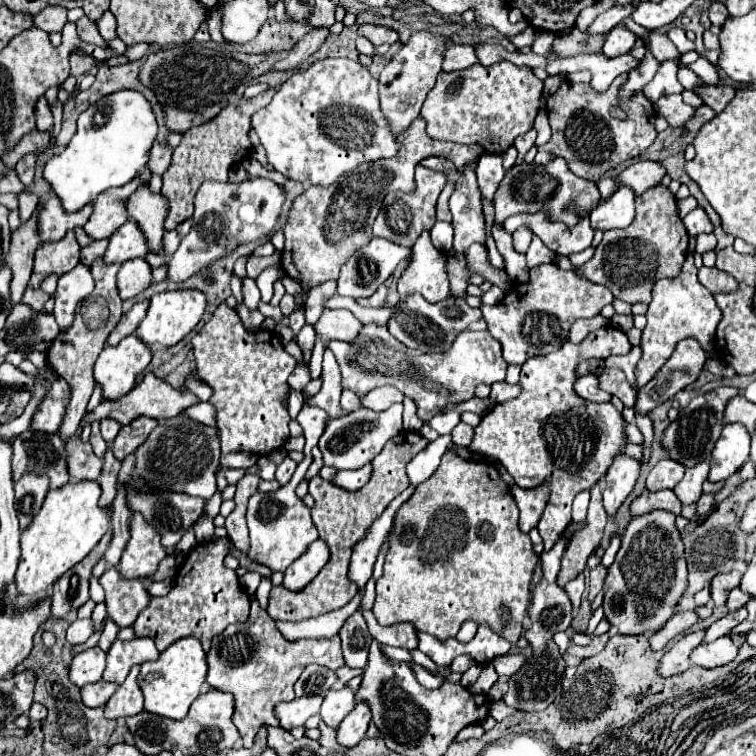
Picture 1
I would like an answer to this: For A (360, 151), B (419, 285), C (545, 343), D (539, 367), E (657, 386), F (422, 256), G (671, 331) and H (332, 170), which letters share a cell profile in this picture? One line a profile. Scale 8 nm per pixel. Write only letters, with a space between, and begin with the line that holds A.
A H
B F
C
D
E
G

